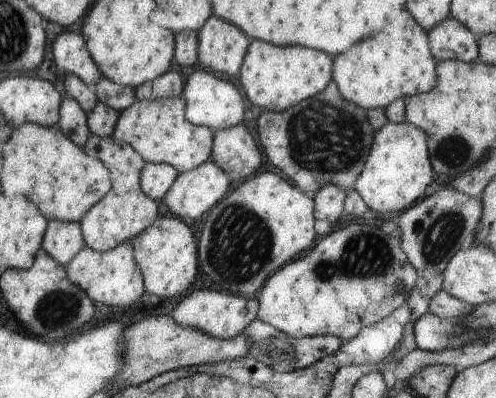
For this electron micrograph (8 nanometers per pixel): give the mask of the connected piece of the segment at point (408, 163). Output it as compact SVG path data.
M388 121L375 133L367 163L351 189L355 190L359 197L363 199L365 205L373 211L392 214L403 211L405 208L408 209L409 206L420 201L425 189L433 181L434 167L431 167L432 161L429 161L429 156L428 134L426 132L407 121L401 123Z

